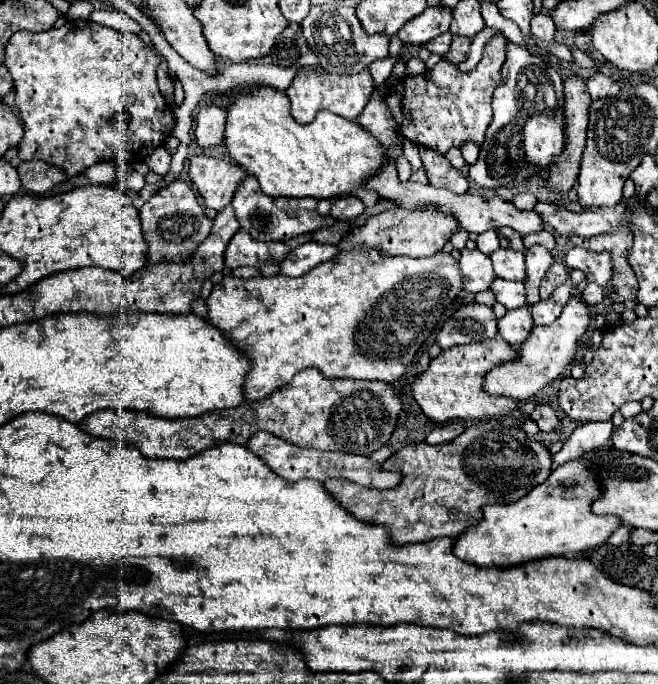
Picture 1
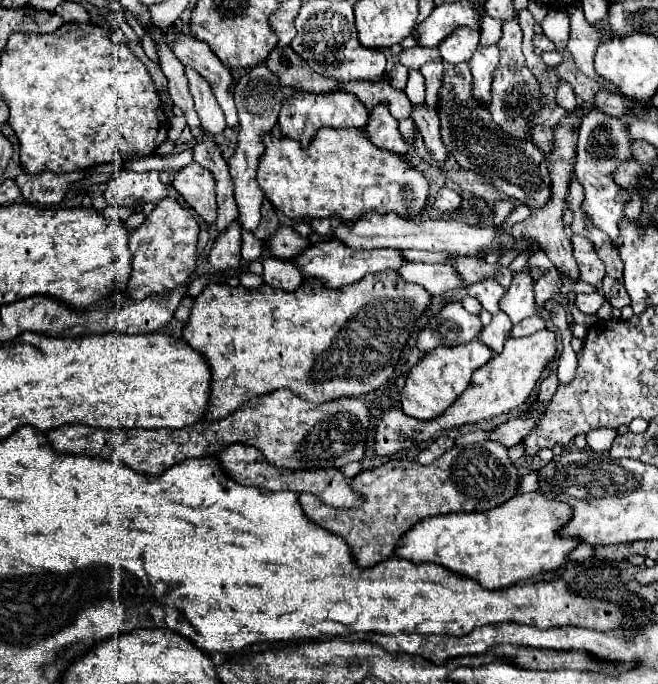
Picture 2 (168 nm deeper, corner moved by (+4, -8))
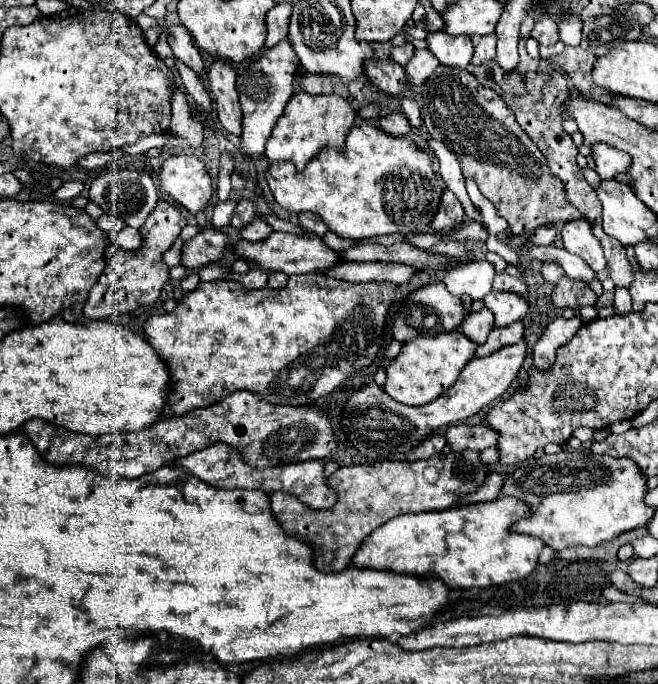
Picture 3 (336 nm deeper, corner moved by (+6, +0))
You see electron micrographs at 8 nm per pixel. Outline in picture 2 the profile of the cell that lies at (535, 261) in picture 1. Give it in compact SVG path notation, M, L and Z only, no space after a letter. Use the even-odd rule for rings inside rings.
M522 270L514 274L512 286L506 290L504 302L500 302L502 312L506 312L512 324L522 322L528 316L536 314L534 308L534 278L530 270Z

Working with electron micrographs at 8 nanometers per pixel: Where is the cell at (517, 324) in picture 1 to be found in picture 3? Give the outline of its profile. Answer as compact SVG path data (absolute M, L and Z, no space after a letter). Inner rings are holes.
M486 308L478 312L470 312L458 326L458 330L476 344L486 342L486 334L490 334L492 328L494 328L494 314L490 314L490 310Z

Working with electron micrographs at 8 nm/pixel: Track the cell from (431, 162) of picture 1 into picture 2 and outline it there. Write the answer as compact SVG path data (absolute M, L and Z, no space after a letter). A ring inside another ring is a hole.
M442 188L438 194L436 194L436 202L434 202L434 208L440 210L442 214L452 214L460 208L462 204L462 196L452 190L452 188Z

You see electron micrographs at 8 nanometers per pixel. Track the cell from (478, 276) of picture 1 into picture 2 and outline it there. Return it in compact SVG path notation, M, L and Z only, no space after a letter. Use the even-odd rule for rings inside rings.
M408 262L398 272L402 278L406 278L406 282L424 286L432 296L442 296L448 290L458 290L458 288L466 286L466 282L458 274L458 270L450 264Z

